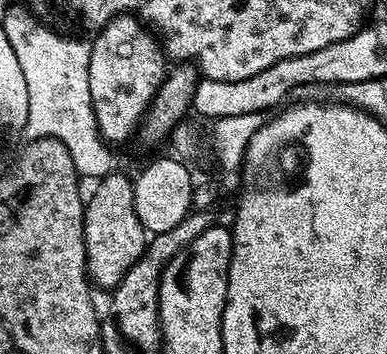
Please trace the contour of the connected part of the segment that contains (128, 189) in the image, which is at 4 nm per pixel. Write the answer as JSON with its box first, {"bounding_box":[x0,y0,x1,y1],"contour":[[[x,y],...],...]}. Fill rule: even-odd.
{"bounding_box":[84,172,146,291],"contour":[[[123,172],[106,175],[95,183],[92,199],[84,207],[84,251],[88,257],[88,276],[93,287],[111,291],[144,255],[146,231],[134,212],[133,179]]]}

